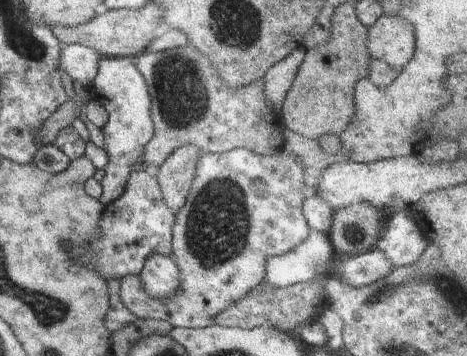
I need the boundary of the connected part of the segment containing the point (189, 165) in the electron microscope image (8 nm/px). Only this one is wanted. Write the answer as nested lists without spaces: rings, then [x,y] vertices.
[[[194,144],[173,151],[154,172],[165,204],[176,215],[191,190],[198,160],[204,152]]]

